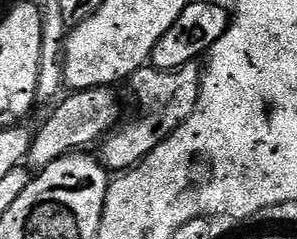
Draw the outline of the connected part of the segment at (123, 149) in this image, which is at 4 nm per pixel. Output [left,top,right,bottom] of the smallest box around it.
[99,63,202,173]

